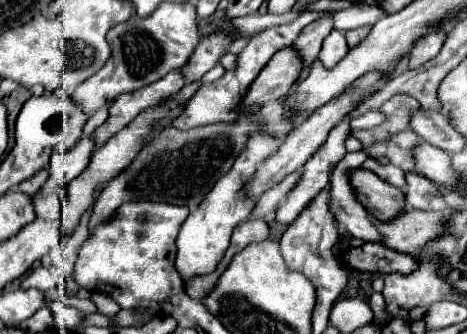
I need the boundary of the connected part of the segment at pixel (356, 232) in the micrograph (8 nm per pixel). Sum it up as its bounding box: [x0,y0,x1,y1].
[331,150,383,242]

